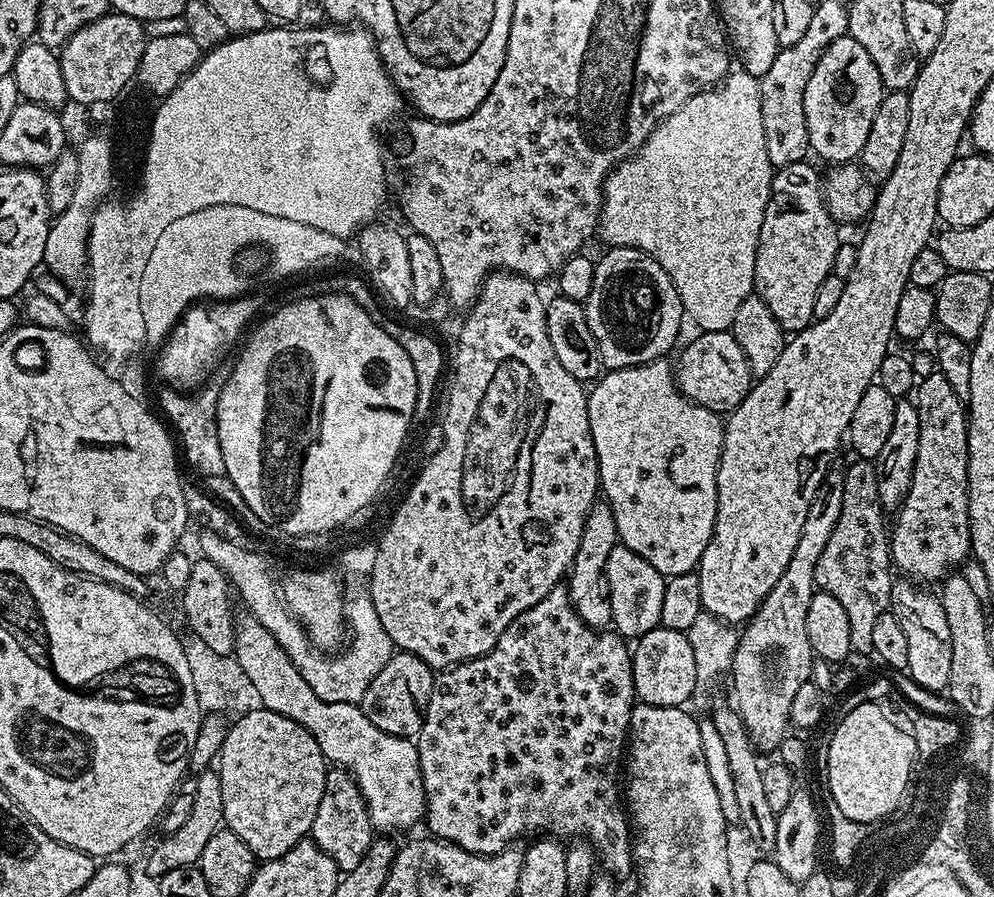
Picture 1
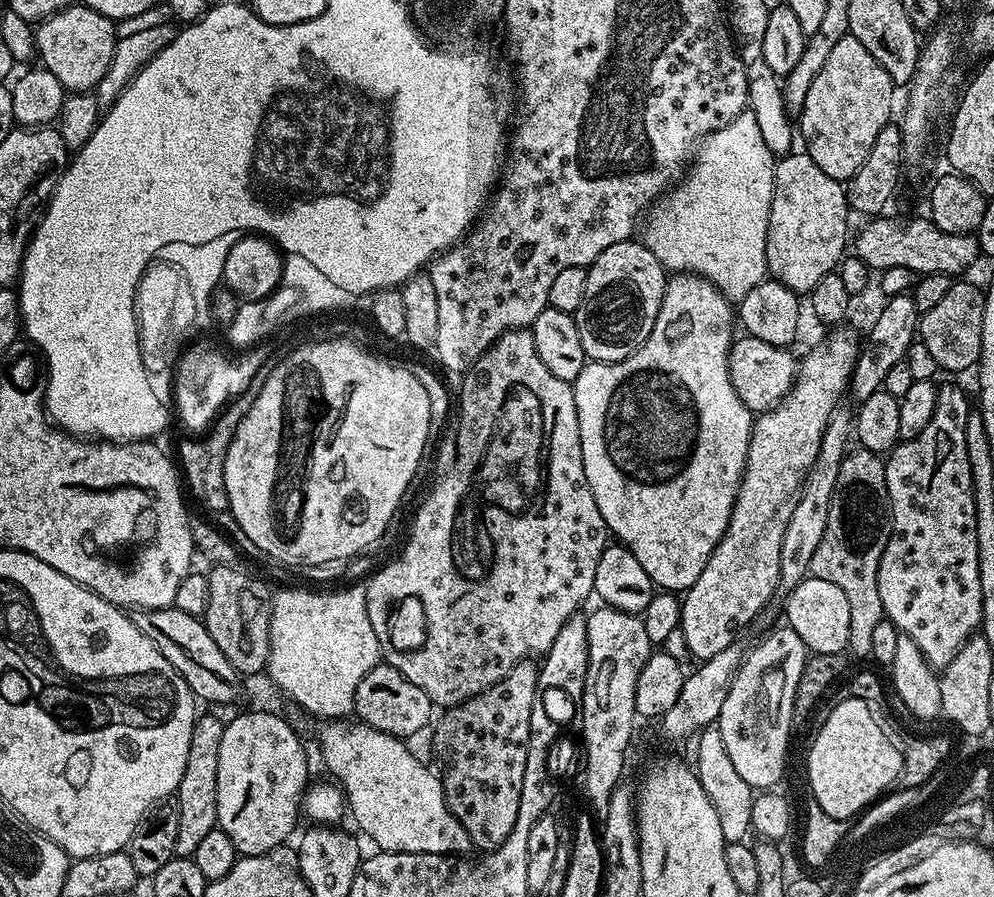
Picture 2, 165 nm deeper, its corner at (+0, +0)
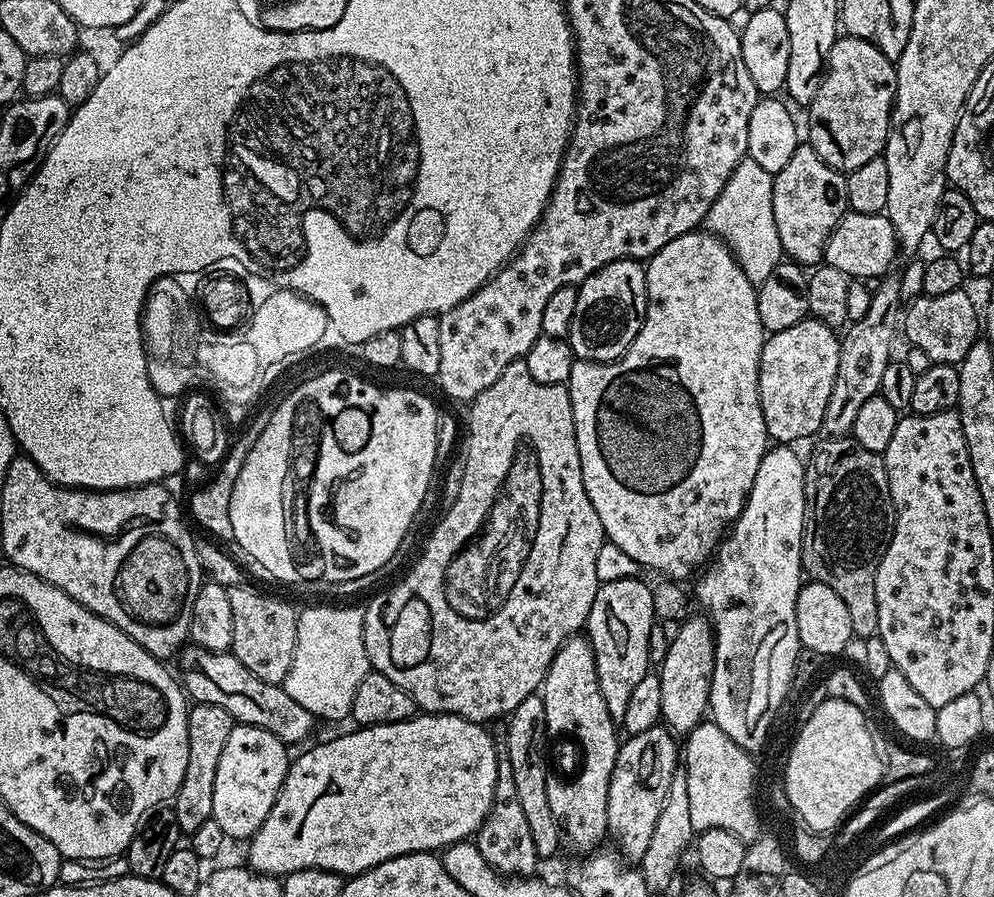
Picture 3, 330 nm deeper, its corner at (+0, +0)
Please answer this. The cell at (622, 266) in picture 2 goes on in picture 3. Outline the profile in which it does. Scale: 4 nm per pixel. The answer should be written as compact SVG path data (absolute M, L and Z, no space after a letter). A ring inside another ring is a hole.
M615 260L590 274L576 288L578 307L567 334L572 355L580 362L620 359L634 342L648 305L645 265L639 260Z

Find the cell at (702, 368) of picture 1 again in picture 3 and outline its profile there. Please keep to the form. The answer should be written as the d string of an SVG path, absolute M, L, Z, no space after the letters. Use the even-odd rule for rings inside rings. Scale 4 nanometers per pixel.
M806 318L765 339L760 355L758 394L769 437L784 446L818 433L824 426L826 404L838 374L841 337L821 320Z

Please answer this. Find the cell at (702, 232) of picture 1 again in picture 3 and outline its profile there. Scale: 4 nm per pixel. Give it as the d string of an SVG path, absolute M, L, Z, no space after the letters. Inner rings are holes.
M747 158L740 160L706 217L707 231L727 244L742 266L746 278L757 286L766 282L767 276L772 273L774 266L782 263L784 256L778 226L774 226L773 179L773 173L762 170L758 162Z

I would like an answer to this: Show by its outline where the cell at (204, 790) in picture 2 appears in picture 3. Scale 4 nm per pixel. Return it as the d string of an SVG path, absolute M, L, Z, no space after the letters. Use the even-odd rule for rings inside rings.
M193 703L188 710L188 757L186 774L182 774L182 786L178 786L174 797L174 811L181 833L191 834L212 819L214 810L214 778L218 774L218 758L226 747L226 738L234 721L222 706Z

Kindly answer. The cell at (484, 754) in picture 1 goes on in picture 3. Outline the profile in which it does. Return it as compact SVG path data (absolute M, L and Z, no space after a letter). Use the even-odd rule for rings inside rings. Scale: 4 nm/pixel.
M504 758L498 766L496 779L496 801L490 806L488 817L482 822L480 831L474 837L477 850L486 858L501 876L505 878L532 878L537 875L538 857L534 850L534 837L530 835L530 825L518 803L514 790L514 774L510 770L510 762Z

